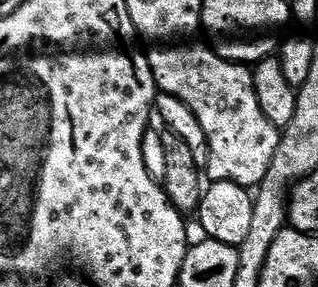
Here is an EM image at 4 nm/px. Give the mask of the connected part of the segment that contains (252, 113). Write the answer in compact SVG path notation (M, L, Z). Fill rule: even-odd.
M203 39L201 40L192 40L189 44L156 44L152 49L149 47L146 52L148 65L156 79L157 89L184 102L201 123L209 150L207 179L212 182L229 180L243 188L255 189L262 182L262 178L266 178L266 170L270 170L270 162L278 150L281 129L267 120L266 114L259 106L253 69L237 64L235 60L224 60Z

